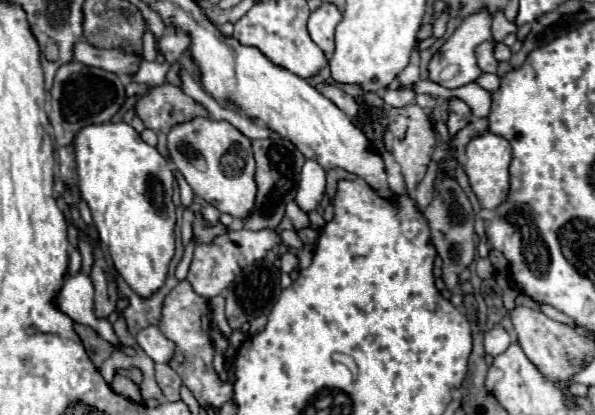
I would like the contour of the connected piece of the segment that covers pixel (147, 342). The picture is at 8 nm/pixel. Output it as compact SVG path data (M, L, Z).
M146 326L136 334L136 344L154 360L154 362L168 362L174 352L174 344L162 336L156 326Z

